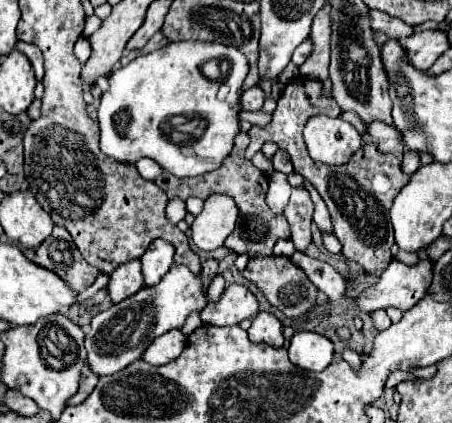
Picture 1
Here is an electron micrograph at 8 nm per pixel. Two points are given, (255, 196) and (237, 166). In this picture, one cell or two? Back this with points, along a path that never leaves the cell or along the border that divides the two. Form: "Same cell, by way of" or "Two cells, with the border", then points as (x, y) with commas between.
Same cell, by way of (244, 183)

